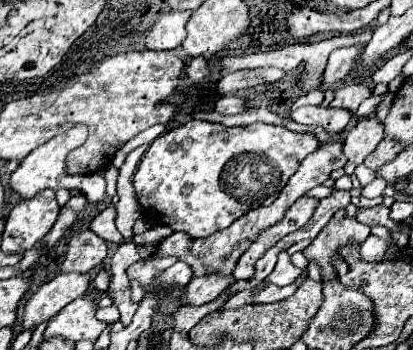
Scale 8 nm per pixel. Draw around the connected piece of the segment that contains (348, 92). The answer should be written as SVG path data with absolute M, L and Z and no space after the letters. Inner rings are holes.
M345 85L335 91L335 99L331 101L331 107L343 107L355 113L359 103L367 97L371 97L371 89L367 85Z

